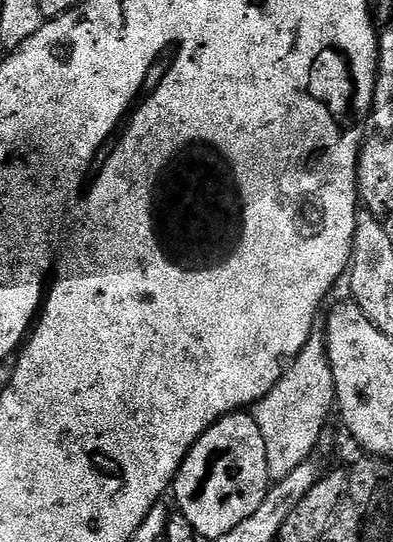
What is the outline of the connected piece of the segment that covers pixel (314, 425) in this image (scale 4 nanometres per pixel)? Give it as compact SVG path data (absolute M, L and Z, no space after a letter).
M315 328L308 342L290 364L266 397L254 407L253 415L263 435L267 450L270 479L281 480L297 466L308 461L313 448L317 448L324 433L325 420L336 401L333 374L325 354L325 333Z

